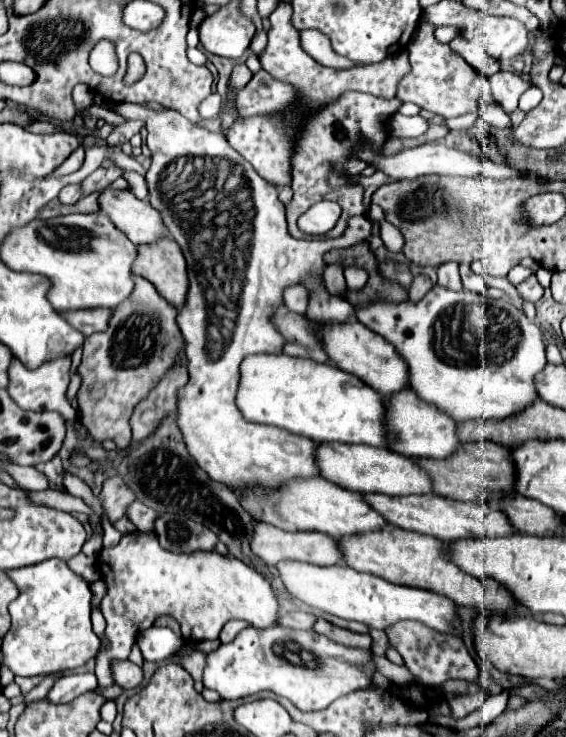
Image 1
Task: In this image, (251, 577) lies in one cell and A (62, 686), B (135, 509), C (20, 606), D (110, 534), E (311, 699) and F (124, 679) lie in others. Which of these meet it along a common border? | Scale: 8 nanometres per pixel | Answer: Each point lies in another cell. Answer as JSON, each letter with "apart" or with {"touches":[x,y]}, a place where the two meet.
{"A":{"touches":[96,678]},"B":{"touches":[145,530]},"C":{"touches":[98,649]},"D":{"touches":[114,545]},"E":{"touches":[262,628]},"F":{"touches":[110,669]}}

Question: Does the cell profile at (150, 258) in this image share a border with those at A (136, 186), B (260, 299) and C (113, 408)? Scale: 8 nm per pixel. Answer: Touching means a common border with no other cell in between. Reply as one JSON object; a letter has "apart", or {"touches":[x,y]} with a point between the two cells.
{"A":"apart","B":{"touches":[186,267]},"C":{"touches":[156,289]}}

